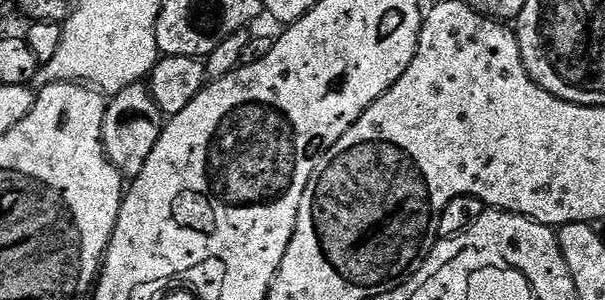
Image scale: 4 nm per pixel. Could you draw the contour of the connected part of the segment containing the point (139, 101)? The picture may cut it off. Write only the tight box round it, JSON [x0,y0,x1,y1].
[103,83,165,179]

